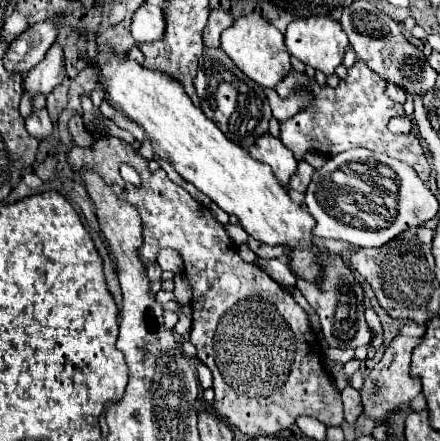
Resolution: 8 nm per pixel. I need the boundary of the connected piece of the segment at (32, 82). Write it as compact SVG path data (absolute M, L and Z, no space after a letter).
M54 43L46 57L26 75L24 79L24 91L30 99L34 99L38 93L48 95L56 85L64 81L64 57L62 47Z

